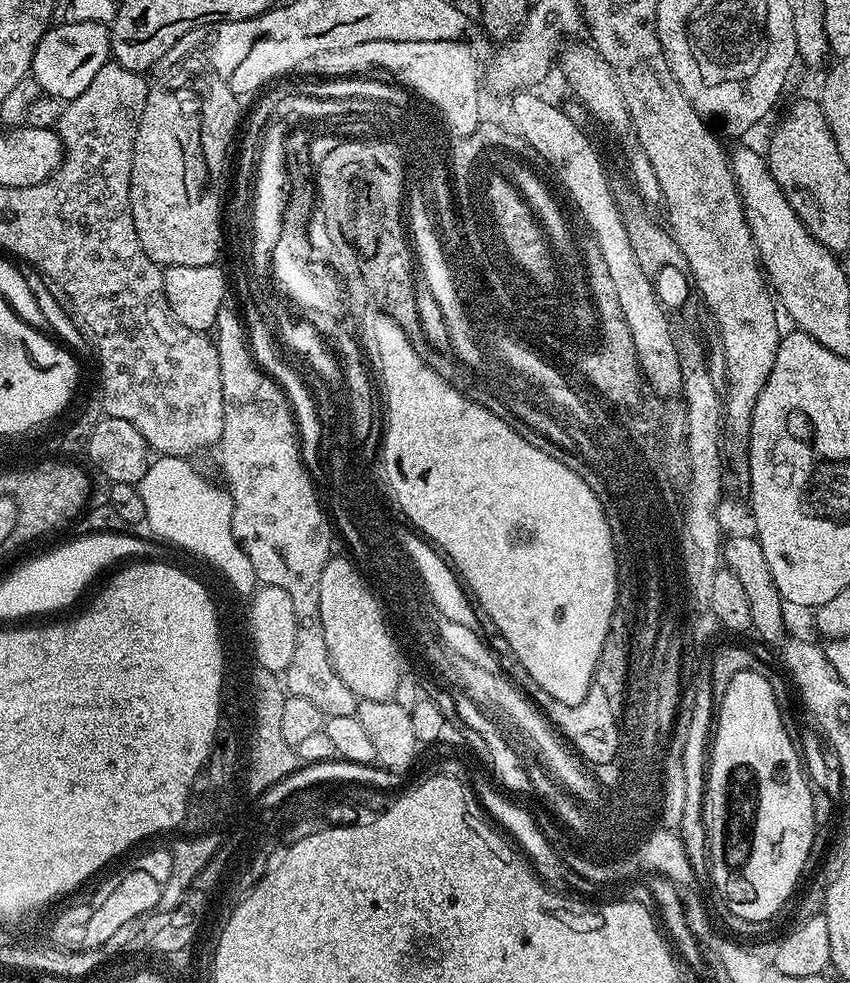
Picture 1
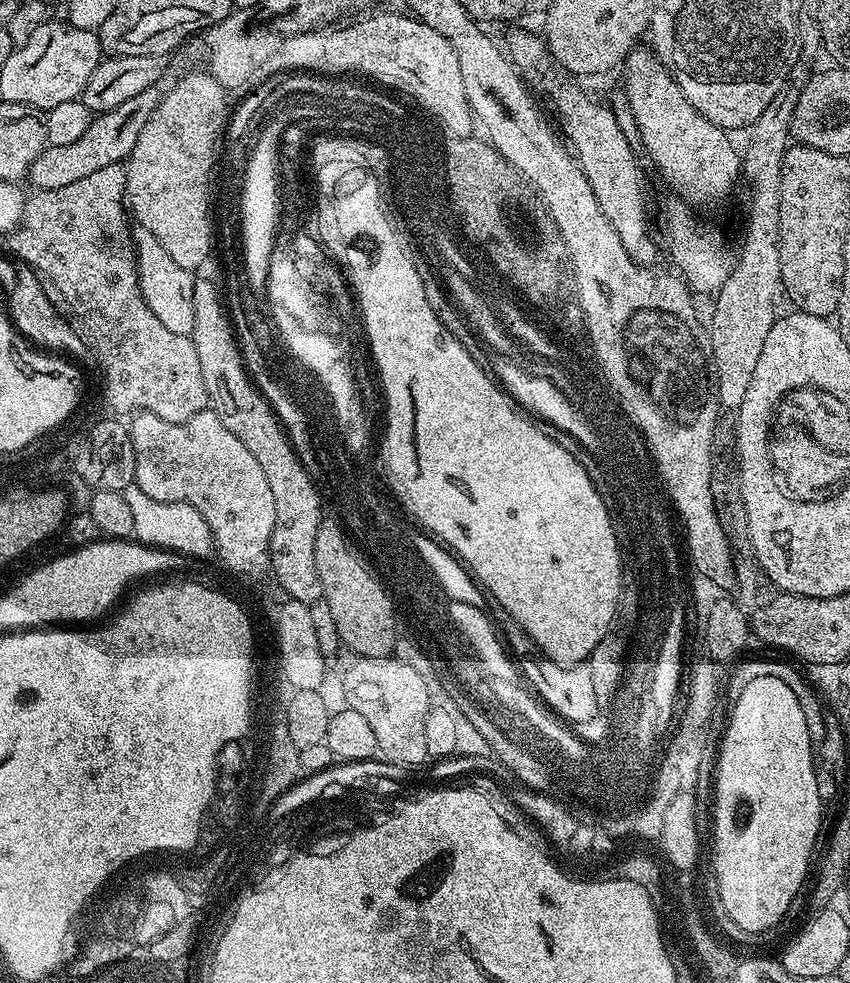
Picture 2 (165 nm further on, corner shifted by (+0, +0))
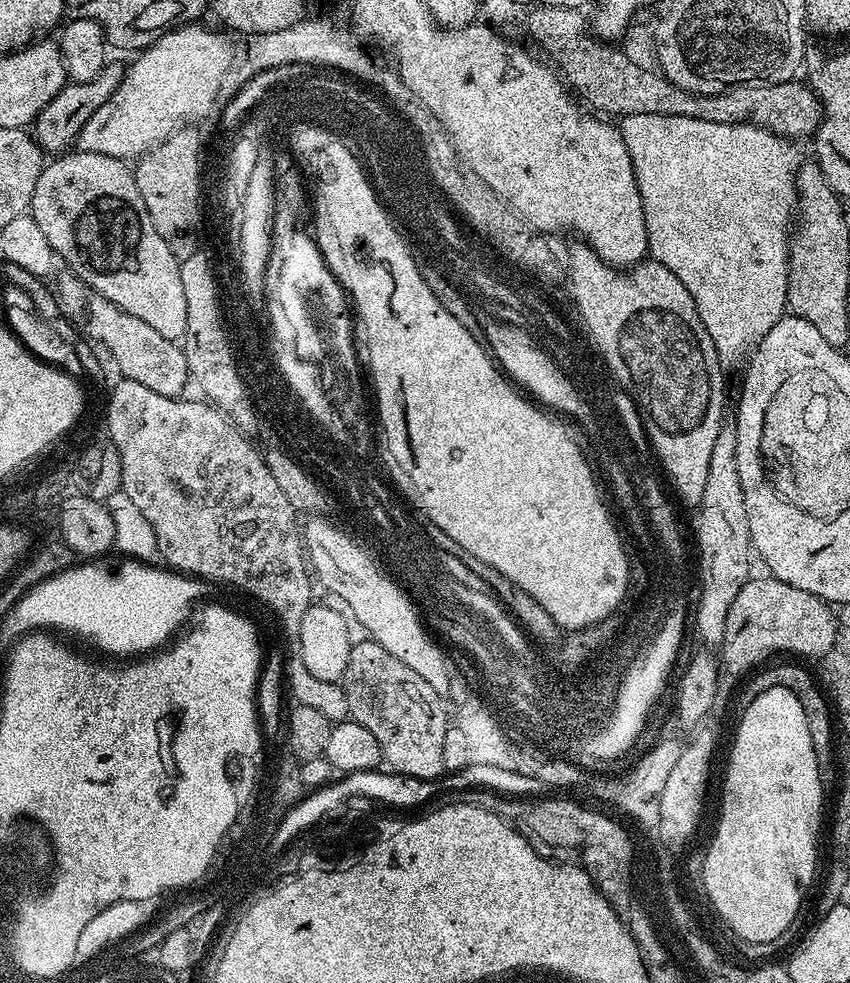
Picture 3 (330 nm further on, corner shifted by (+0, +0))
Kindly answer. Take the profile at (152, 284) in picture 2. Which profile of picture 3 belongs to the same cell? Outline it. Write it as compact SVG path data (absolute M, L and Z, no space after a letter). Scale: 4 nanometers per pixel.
M68 150L52 159L45 163L42 174L38 174L38 186L34 186L34 198L30 209L30 215L35 222L38 222L38 227L42 229L42 232L46 234L46 241L49 242L52 251L61 261L64 259L68 263L65 264L67 271L72 272L78 278L82 278L82 282L86 282L86 286L90 286L95 292L102 294L102 298L114 302L114 306L120 307L126 314L142 319L154 330L158 330L158 333L164 335L165 338L175 342L179 341L186 330L186 293L182 291L180 260L170 250L170 246L164 241L162 234L158 234L158 230L154 230L154 222L150 222L146 202L142 202L142 194L136 185L135 171L123 160L110 158L106 154L94 154L93 152Z

